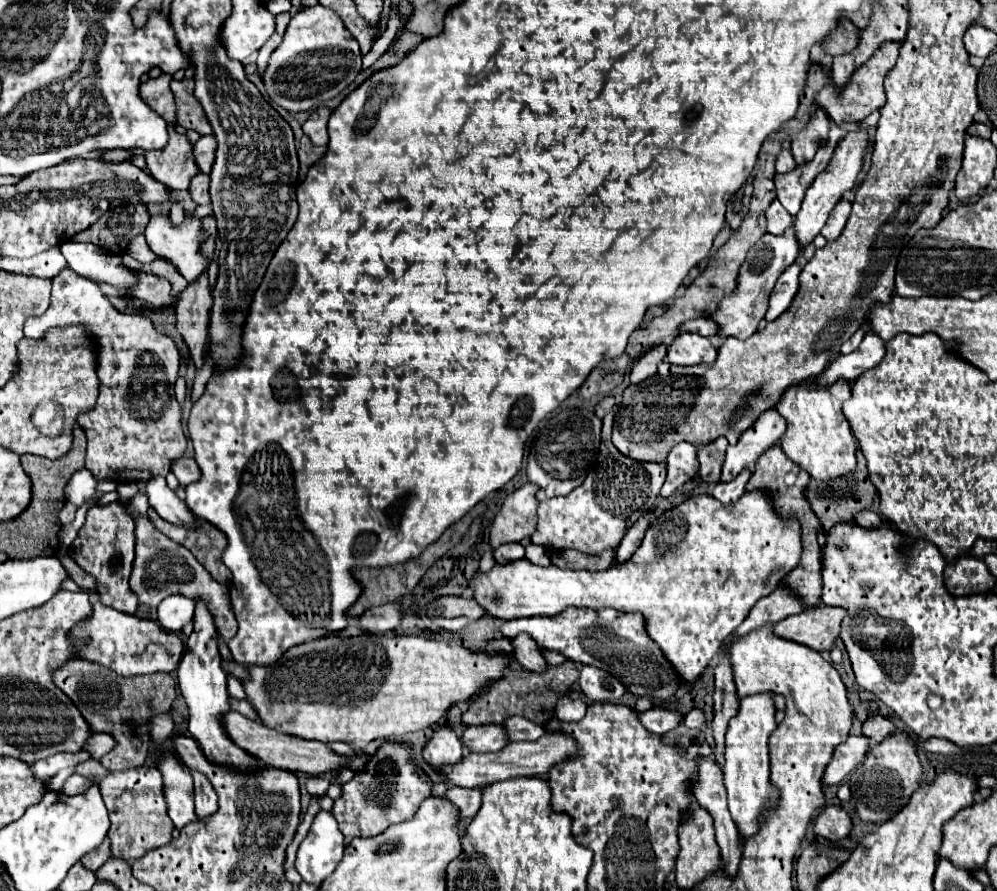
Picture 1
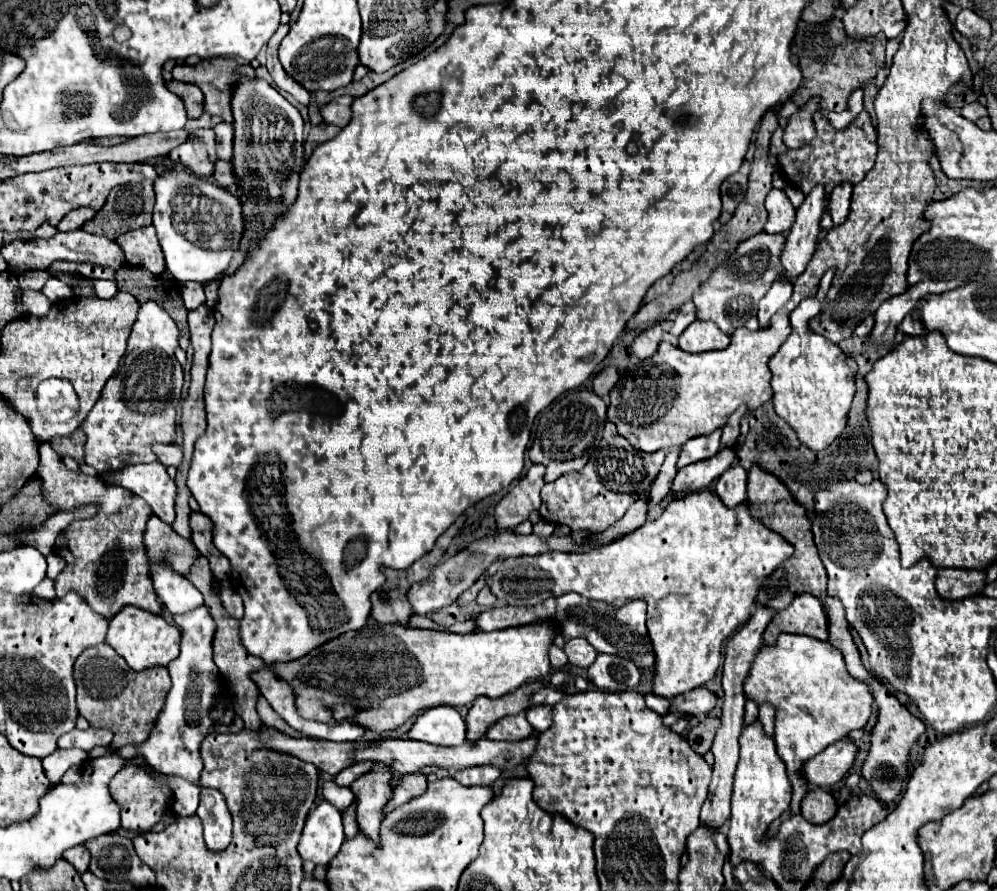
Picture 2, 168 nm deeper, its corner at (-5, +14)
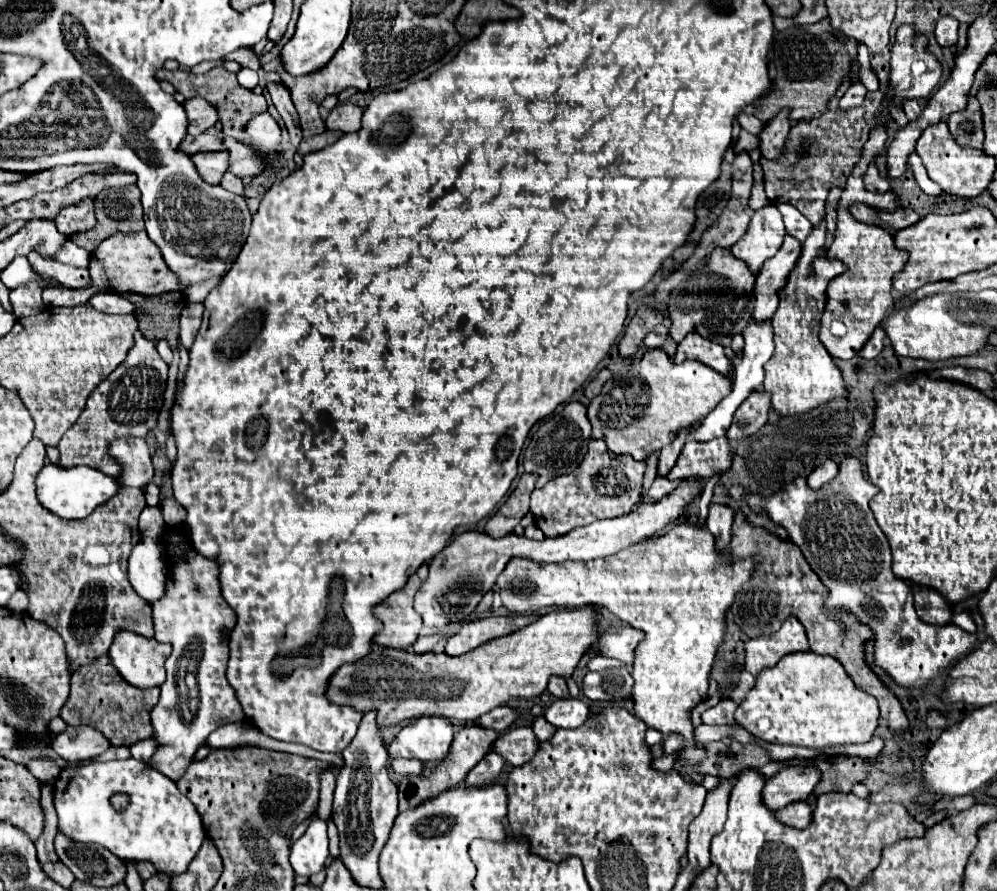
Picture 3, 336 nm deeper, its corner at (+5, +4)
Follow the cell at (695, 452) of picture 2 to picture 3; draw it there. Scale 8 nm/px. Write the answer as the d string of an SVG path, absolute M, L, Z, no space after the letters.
M714 438L710 442L690 440L684 444L674 468L668 472L670 480L682 478L710 478L716 472L730 468L730 444L726 438Z

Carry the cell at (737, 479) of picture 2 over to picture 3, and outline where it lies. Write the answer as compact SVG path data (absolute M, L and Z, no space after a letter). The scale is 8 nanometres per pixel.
M710 504L708 518L706 518L706 528L716 536L718 550L726 550L728 544L730 544L732 518L734 518L734 512L732 512L730 506L726 506L726 504Z

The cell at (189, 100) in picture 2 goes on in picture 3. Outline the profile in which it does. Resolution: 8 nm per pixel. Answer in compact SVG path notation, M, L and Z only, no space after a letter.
M200 96L184 100L184 110L188 114L188 134L202 134L212 128L218 120L214 106L210 106Z

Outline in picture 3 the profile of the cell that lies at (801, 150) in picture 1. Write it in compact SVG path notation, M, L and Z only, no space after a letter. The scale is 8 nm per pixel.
M782 110L776 118L766 122L766 128L760 134L760 152L764 158L778 158L782 156L782 146L786 144L788 132L790 132L790 120L788 110Z

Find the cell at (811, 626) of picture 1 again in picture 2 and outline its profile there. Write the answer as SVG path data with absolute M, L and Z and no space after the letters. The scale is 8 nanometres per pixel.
M810 594L796 596L786 610L780 610L764 630L764 642L774 644L778 634L804 634L820 640L828 640L828 620L822 602Z

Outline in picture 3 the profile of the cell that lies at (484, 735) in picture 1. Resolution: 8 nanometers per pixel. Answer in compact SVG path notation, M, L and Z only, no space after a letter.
M528 726L512 728L510 732L502 734L492 746L492 750L512 766L522 766L524 762L528 762L534 756L536 748L538 748L538 740Z

